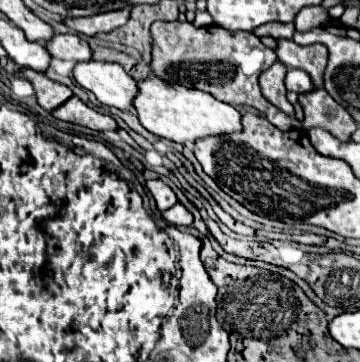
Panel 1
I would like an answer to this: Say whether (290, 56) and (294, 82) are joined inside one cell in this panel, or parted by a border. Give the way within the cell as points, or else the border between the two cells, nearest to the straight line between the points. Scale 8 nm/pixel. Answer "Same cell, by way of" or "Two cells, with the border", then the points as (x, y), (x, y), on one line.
Two cells, with the border (289, 68), (303, 69), (304, 71), (307, 71), (315, 88)

